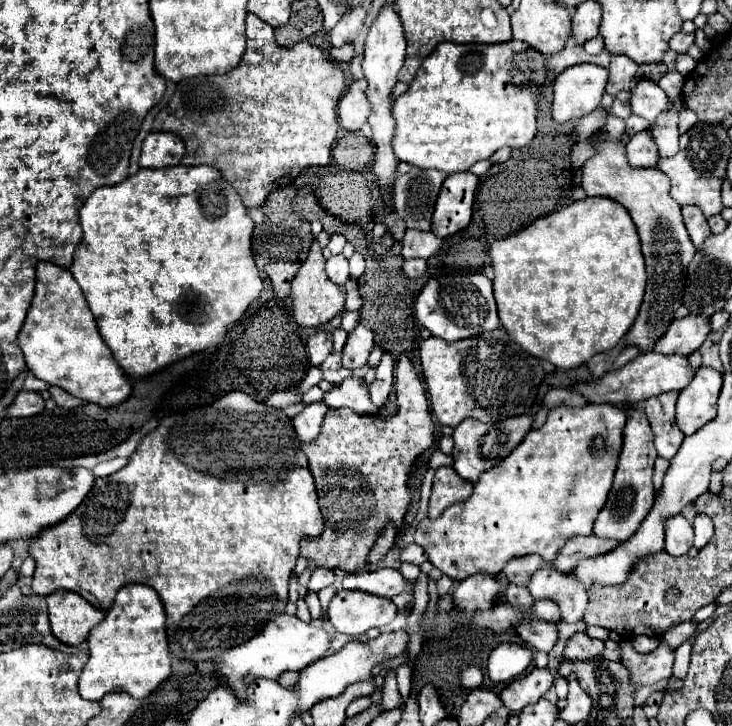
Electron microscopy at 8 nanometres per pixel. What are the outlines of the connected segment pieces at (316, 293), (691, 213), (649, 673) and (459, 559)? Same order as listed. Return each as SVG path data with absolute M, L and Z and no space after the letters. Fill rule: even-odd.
M313 241L311 251L307 261L301 265L297 271L293 283L291 283L291 295L293 295L293 311L295 311L295 321L301 327L317 327L327 321L331 321L335 315L339 315L345 309L345 289L335 285L327 273L325 273L325 257L321 253L321 247L317 241Z
M683 207L683 221L685 221L685 227L691 235L691 241L701 247L701 243L711 235L709 231L709 225L707 225L707 219L703 217L703 213L697 209L697 207Z
M621 641L621 657L623 657L621 661L631 671L631 683L635 687L661 683L663 679L667 681L673 669L673 659L675 659L673 651L675 649L671 649L669 645L659 643L655 651L641 655L633 649L631 641Z
M611 403L553 407L543 427L531 429L517 449L513 449L495 469L481 473L467 501L447 507L435 521L423 519L415 531L415 543L421 545L427 551L429 561L453 581L463 581L475 573L499 575L503 565L513 557L537 553L545 561L553 561L567 539L593 533L593 521L603 509L613 483L625 421L627 411Z

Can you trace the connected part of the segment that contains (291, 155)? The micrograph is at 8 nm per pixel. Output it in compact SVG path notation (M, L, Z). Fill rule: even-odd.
M249 13L247 15L247 51L245 51L243 61L239 63L239 67L235 67L233 71L229 71L225 75L203 75L203 77L181 81L177 85L175 95L167 103L167 107L157 113L157 117L153 121L153 131L167 131L167 133L175 133L177 137L183 137L185 155L183 155L181 165L209 165L209 167L217 169L225 177L225 181L229 181L237 189L245 207L261 207L271 191L281 189L285 185L291 185L303 167L307 167L307 165L327 165L331 161L331 149L333 149L333 143L335 143L337 131L339 131L337 103L343 95L343 81L345 81L343 71L339 67L335 67L335 63L331 59L327 59L321 49L317 49L315 45L311 45L307 41L299 41L289 49L279 47L275 37L273 37L273 27L267 25L263 19L259 19L257 15Z

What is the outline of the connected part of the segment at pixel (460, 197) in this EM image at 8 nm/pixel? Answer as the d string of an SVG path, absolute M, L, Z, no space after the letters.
M469 171L453 173L445 179L435 205L433 227L431 227L431 231L437 237L455 235L457 231L469 225L473 215L473 199L477 183L479 177Z

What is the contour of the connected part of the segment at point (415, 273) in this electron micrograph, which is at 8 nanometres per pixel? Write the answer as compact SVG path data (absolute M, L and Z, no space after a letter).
M409 259L403 265L403 273L407 277L421 277L425 273L425 269L427 269L427 263L423 259Z

